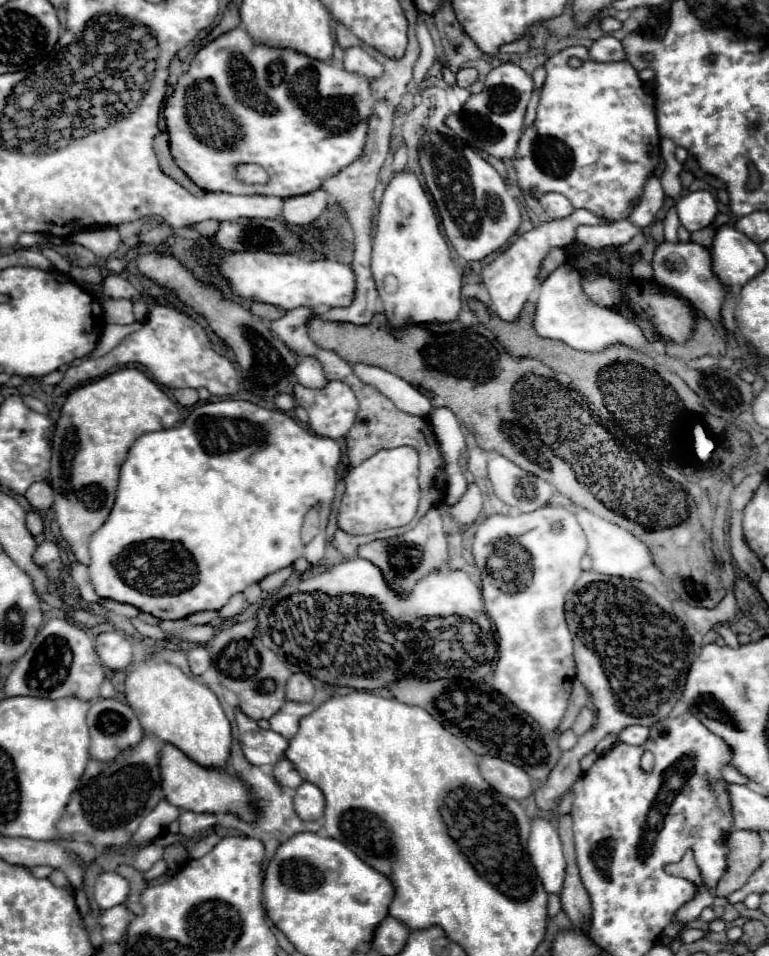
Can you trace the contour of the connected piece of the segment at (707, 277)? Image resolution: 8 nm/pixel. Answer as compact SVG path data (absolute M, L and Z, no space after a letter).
M662 241L654 251L652 269L654 269L654 279L658 281L658 285L662 285L668 291L674 291L680 297L684 297L692 307L700 309L706 319L710 319L710 321L714 321L718 325L720 307L724 303L726 289L716 279L716 275L712 271L712 259L710 259L708 249L704 249L702 245L696 245L692 241L688 241L688 243Z

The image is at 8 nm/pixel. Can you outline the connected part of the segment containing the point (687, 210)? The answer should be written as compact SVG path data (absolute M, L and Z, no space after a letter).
M708 191L688 193L688 195L678 199L676 207L678 207L680 223L688 231L698 231L702 227L708 227L718 213L716 199Z

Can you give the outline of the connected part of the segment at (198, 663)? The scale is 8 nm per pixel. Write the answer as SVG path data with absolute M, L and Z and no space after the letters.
M204 645L190 647L188 649L188 663L190 663L190 669L192 669L194 675L202 675L210 667L210 663L212 663L208 647L204 647Z

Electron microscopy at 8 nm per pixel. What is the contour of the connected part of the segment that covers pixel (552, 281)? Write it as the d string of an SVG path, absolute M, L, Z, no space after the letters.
M560 265L556 267L546 279L542 279L540 295L536 303L536 317L534 327L538 335L562 341L570 345L572 349L580 351L602 351L614 343L626 343L634 349L642 349L644 345L644 333L636 323L626 321L620 313L604 309L596 305L590 297L586 297L580 281L580 273L572 265Z

